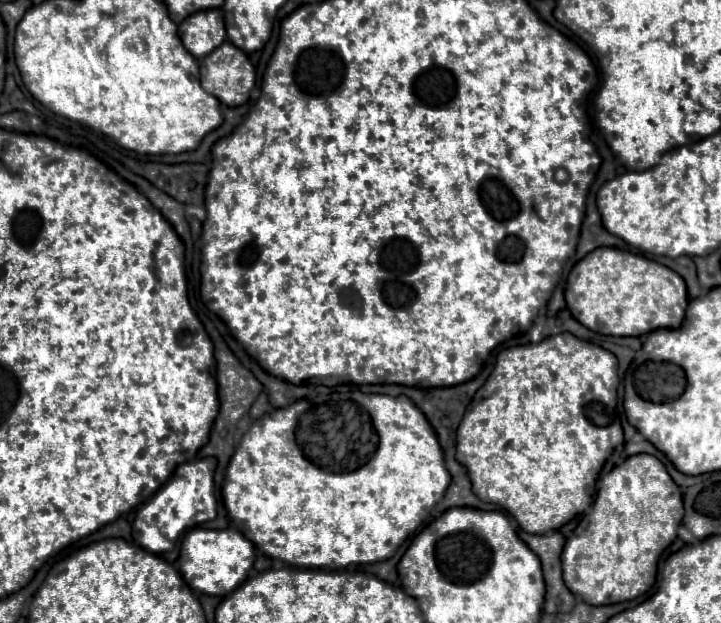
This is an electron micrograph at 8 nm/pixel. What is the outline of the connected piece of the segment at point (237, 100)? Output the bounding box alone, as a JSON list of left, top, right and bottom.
[200,41,256,107]

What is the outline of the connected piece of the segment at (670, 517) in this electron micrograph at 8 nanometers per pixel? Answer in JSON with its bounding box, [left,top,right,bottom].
[562,453,684,605]

